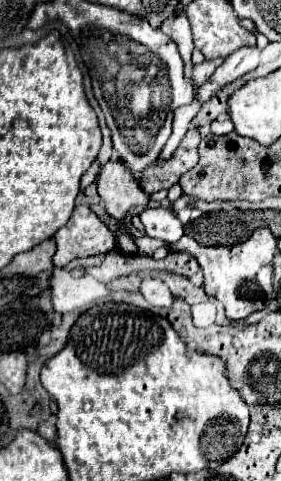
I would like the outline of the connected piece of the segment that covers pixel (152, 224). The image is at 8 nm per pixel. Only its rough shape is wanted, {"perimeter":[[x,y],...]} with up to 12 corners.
{"perimeter":[[148,208],[140,220],[148,236],[176,244],[182,222],[168,208]]}

